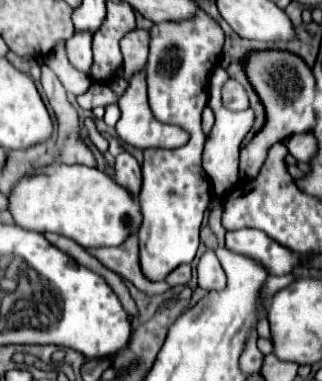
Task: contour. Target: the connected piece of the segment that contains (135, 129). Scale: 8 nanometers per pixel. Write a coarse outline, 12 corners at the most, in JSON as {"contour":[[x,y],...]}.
{"contour":[[146,70],[118,100],[116,134],[146,148],[180,148],[189,134],[160,124],[148,106]]}

